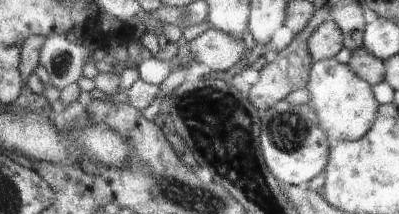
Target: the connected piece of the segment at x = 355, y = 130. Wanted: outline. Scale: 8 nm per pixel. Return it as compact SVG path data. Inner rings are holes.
M335 58L312 63L312 73L305 89L310 93L309 105L318 113L322 129L330 135L330 141L334 141L334 144L341 140L354 141L365 136L373 127L381 107L372 95L372 85L350 65L339 63Z

